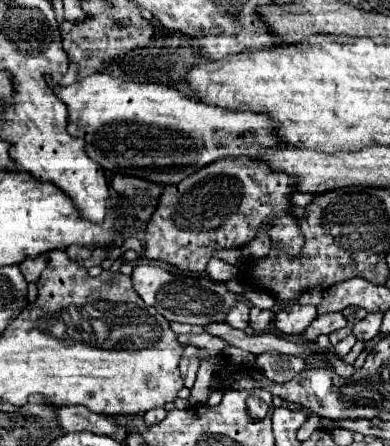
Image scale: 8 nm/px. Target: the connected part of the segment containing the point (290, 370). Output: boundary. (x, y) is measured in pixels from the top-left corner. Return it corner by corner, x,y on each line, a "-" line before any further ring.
263,352
261,356
257,356
257,364
255,366
269,380
287,382
287,380
295,378
305,368
305,360
301,360
297,356
277,354
277,352
275,354
273,352

